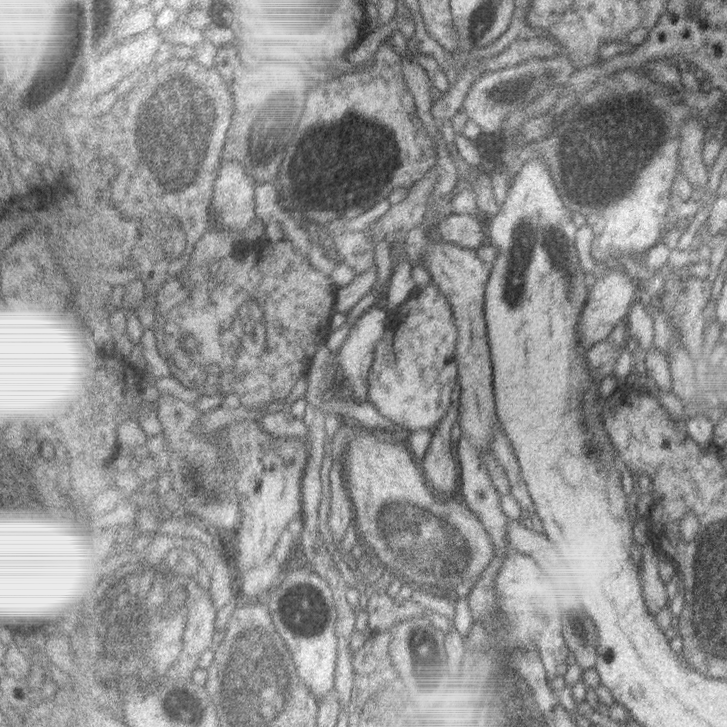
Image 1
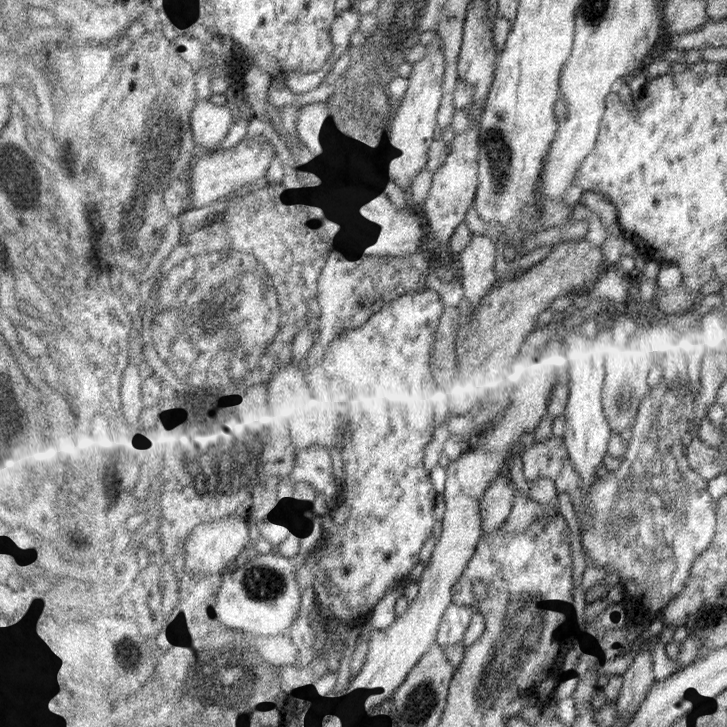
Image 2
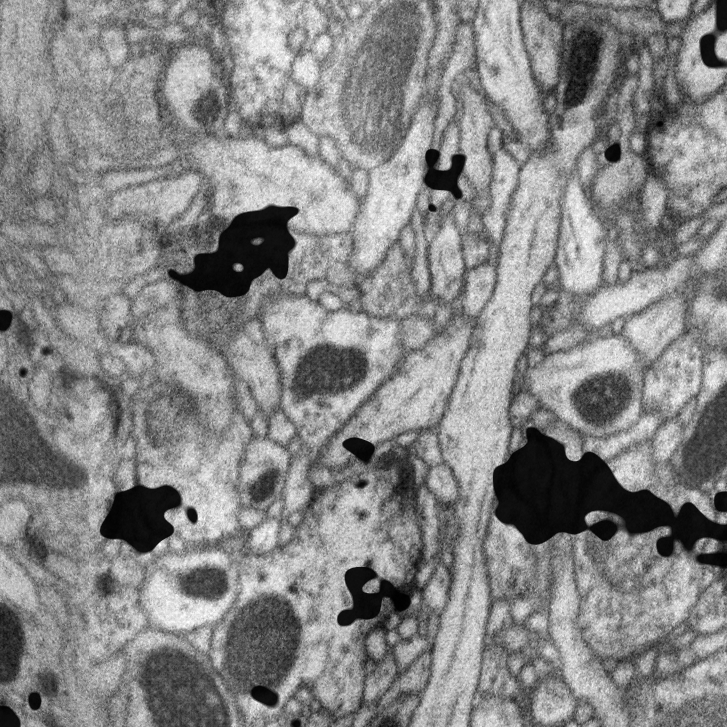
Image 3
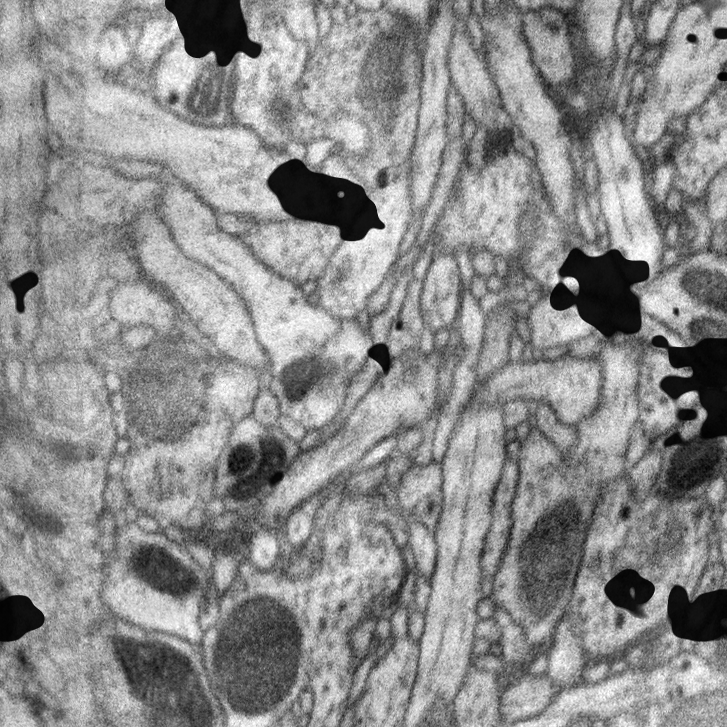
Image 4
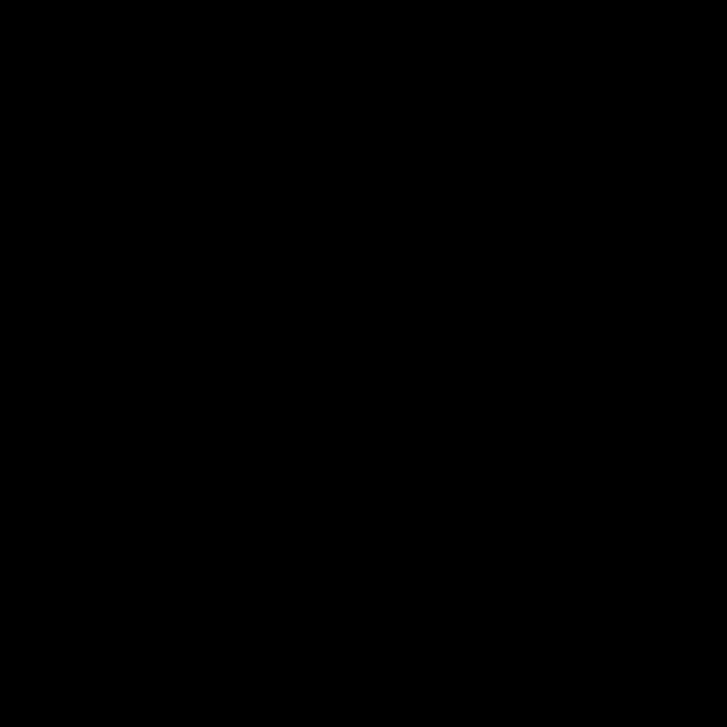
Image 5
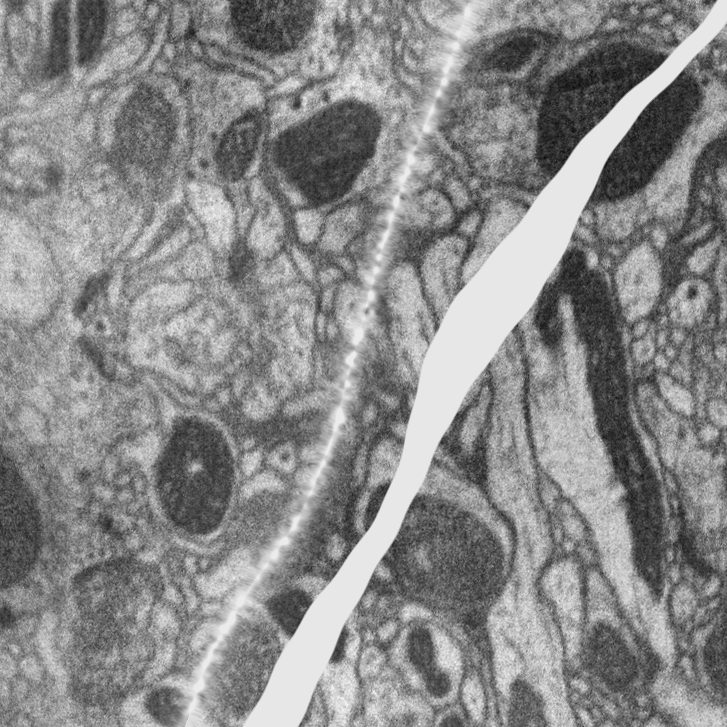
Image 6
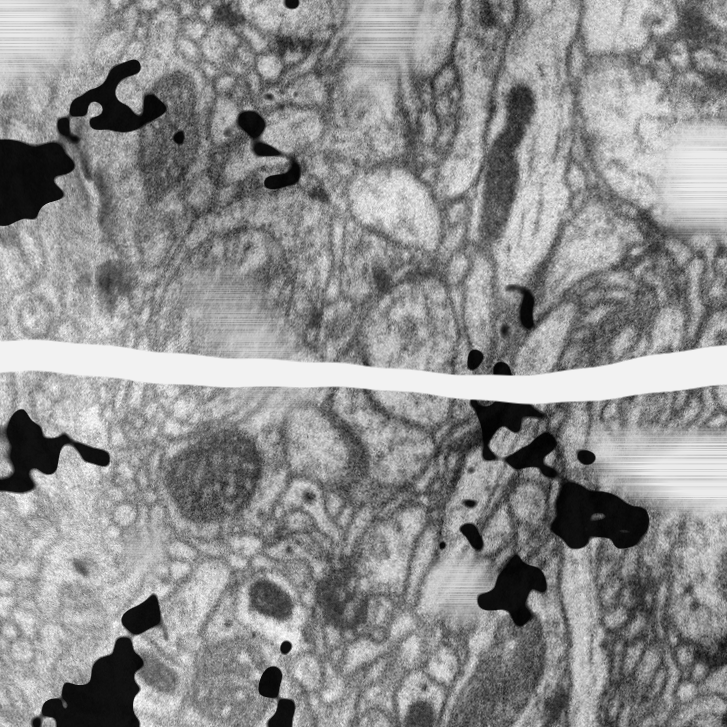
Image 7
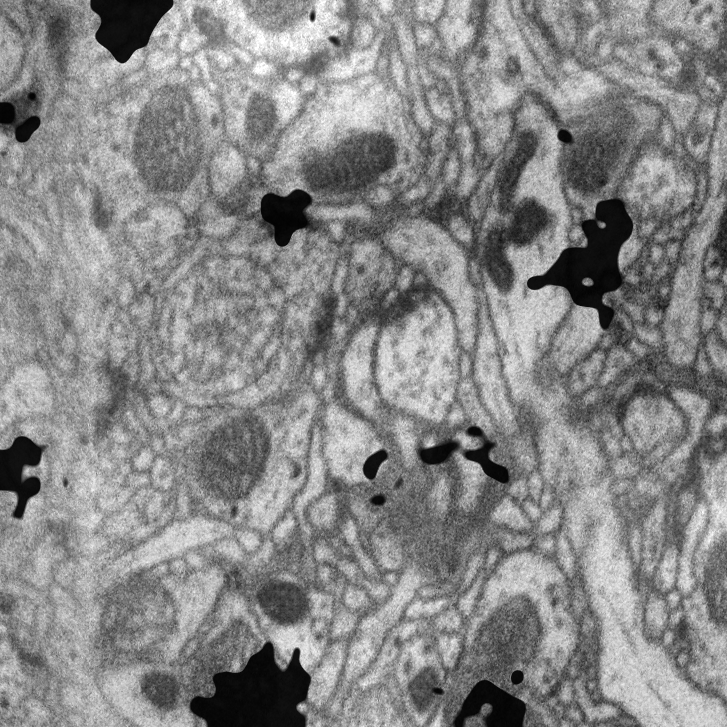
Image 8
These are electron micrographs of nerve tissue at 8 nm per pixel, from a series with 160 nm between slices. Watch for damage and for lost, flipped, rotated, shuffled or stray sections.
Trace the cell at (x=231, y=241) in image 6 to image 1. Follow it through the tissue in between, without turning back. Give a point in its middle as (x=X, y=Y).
(x=234, y=198)

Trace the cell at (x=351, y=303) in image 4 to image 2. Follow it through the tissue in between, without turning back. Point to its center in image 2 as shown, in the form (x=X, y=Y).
(x=414, y=129)

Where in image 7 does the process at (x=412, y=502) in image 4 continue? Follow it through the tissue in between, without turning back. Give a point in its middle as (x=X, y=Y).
(x=499, y=532)

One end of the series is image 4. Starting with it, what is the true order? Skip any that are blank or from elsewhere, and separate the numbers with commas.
4, 3, 2, 7, 8, 1, 6

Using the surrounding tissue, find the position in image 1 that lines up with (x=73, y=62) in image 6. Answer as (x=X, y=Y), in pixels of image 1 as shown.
(x=88, y=58)

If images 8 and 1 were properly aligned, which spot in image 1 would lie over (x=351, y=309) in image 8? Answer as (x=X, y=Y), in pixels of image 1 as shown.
(x=343, y=316)

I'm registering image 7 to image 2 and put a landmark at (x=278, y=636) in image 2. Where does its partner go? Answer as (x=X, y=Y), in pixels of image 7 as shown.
(x=275, y=643)

